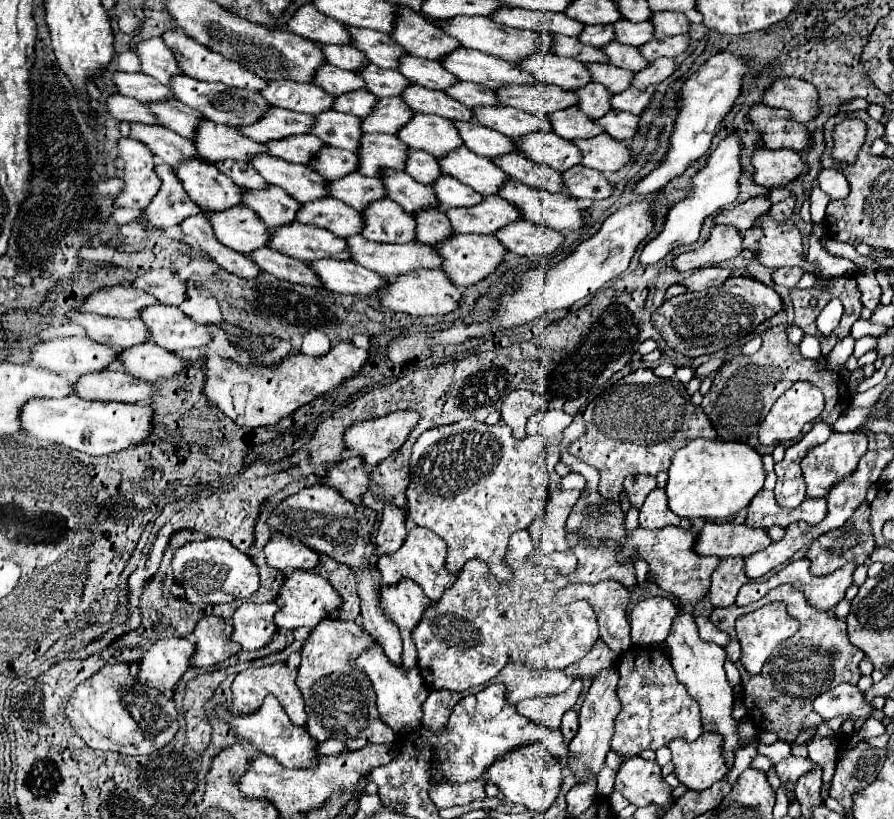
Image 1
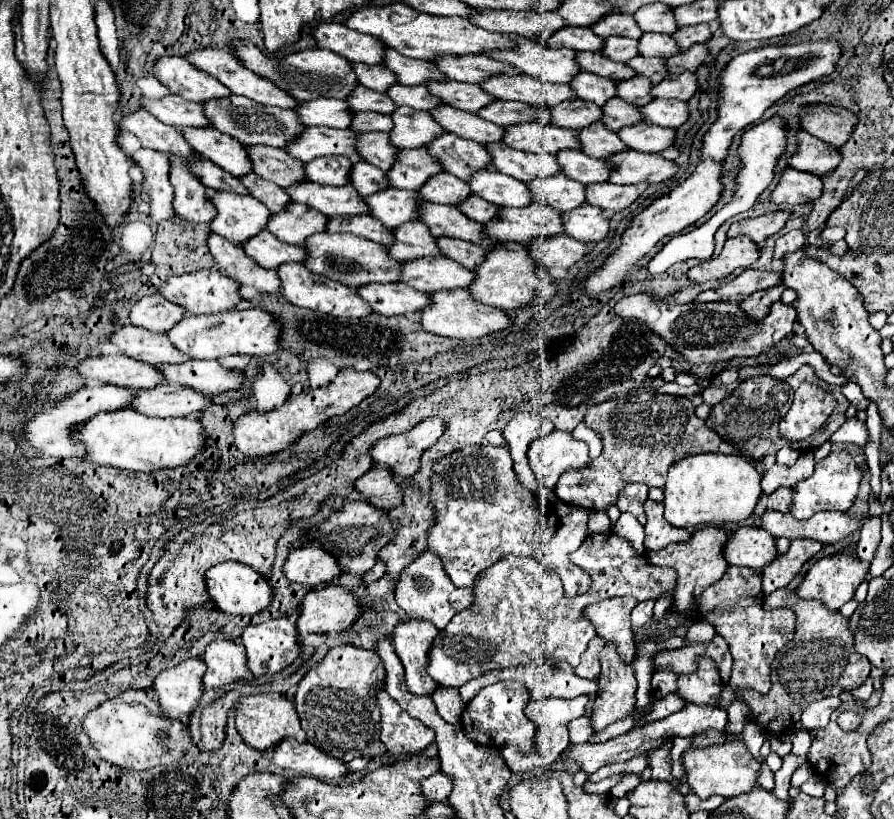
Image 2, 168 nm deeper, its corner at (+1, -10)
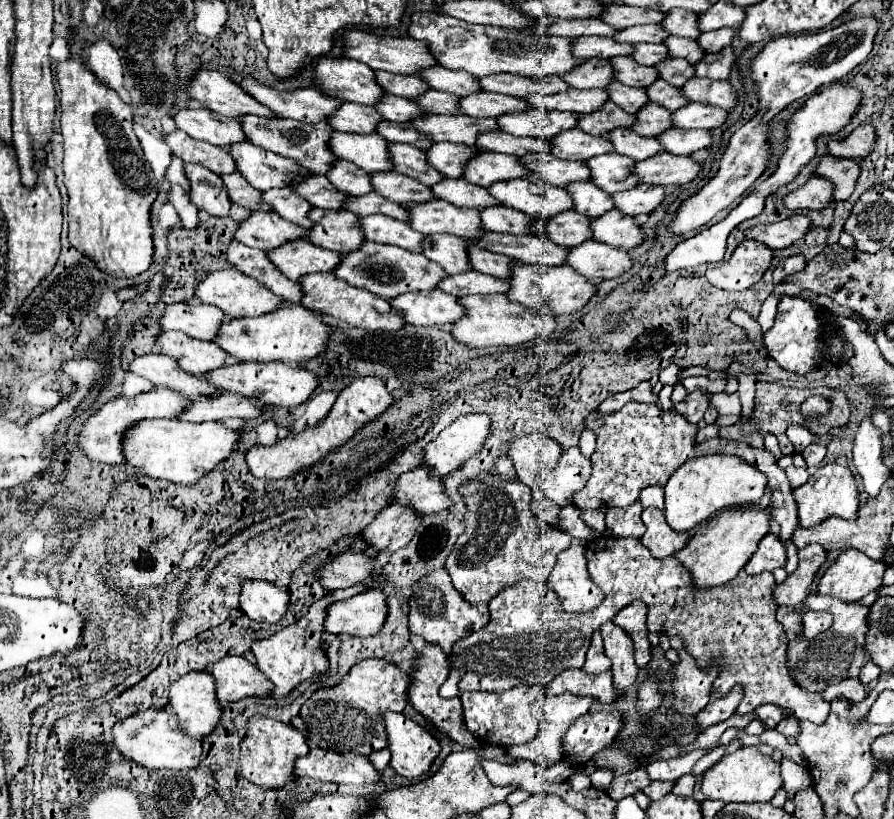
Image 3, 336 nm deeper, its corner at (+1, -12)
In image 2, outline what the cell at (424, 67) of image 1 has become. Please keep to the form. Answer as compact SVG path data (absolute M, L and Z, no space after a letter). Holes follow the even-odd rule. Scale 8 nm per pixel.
M446 81L446 83L428 83L432 95L438 95L444 103L464 111L464 109L482 109L496 101L496 97L480 91L480 85L468 85L460 81Z

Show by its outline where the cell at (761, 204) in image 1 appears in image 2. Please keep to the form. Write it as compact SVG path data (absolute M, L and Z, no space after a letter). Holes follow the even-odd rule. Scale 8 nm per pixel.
M774 211L774 213L762 215L762 217L756 217L756 219L740 221L738 227L740 227L740 233L748 235L756 243L762 243L768 237L776 235L780 229L784 229L788 219L790 219L790 211Z

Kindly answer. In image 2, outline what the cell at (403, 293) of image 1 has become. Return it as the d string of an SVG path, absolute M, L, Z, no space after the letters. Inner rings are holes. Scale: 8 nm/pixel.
M450 289L450 291L432 293L432 303L424 311L420 311L420 317L422 317L422 325L430 333L450 337L450 339L460 339L460 341L472 341L492 333L500 333L512 325L512 319L508 317L506 311L498 307L488 307L472 299L468 289Z

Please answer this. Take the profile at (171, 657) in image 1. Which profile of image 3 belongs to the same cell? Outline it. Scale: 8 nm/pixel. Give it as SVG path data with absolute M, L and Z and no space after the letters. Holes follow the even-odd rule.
M190 671L182 675L172 683L168 699L180 727L190 737L202 739L220 721L222 707L216 701L216 687L208 671Z

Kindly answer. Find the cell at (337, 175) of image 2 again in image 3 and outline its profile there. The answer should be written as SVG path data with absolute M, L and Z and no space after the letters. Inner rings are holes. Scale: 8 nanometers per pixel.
M336 159L328 173L328 181L346 195L364 195L372 191L372 185L368 185L368 173L362 169L356 169L356 165L348 165L348 161Z

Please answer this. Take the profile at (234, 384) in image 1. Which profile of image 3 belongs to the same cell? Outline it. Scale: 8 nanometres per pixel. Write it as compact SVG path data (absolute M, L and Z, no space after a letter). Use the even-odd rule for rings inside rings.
M358 377L344 391L340 391L334 407L318 425L306 425L302 431L290 431L286 437L280 437L276 445L250 447L246 451L246 463L258 479L284 479L288 475L304 471L326 457L330 451L346 443L364 423L382 415L392 401L394 399L388 393L384 381L376 377Z

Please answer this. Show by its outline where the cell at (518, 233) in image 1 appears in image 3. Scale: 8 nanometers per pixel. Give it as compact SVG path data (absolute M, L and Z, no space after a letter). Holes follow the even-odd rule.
M584 241L582 245L568 249L566 265L590 281L602 281L622 275L630 269L632 261L626 251L596 241Z

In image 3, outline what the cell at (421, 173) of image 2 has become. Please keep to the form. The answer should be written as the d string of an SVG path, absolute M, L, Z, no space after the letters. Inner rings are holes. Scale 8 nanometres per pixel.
M434 143L426 151L426 161L444 177L462 177L462 165L466 157L472 157L476 147L456 143Z

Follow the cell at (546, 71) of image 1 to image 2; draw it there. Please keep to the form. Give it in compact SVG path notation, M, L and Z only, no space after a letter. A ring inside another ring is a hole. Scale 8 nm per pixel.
M586 71L576 75L572 79L570 87L576 91L578 99L592 101L600 107L616 95L616 81L614 79L604 79L600 75L592 75L592 73L586 73Z

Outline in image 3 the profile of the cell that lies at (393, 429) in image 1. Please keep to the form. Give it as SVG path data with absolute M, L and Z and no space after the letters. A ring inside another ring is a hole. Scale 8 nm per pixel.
M462 415L462 417L458 417L444 431L440 431L440 435L434 441L430 441L424 447L422 465L428 467L434 477L442 477L446 473L450 473L452 469L460 467L470 455L474 455L476 451L482 449L484 437L488 435L488 423L490 423L488 415Z

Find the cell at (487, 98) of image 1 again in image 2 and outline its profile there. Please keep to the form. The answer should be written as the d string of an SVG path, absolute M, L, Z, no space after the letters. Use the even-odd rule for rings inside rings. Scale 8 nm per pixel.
M494 101L488 107L480 109L478 115L500 127L512 127L520 123L552 123L552 113L548 107L532 107L520 101Z

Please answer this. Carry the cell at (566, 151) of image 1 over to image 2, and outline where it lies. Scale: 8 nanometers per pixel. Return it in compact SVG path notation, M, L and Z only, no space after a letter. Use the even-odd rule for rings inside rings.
M560 151L558 163L562 165L562 173L574 181L584 185L604 183L610 179L612 163L606 159L592 159L582 151Z

